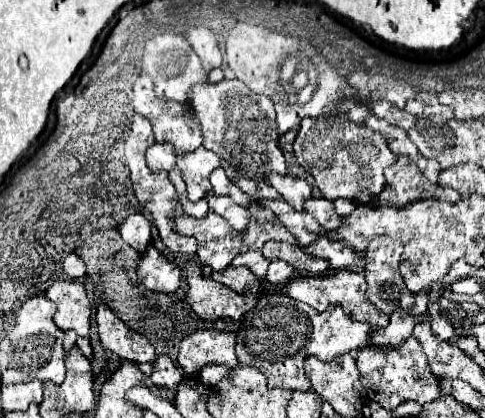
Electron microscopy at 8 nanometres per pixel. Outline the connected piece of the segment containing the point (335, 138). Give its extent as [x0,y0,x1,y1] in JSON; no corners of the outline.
[295,116,397,204]

